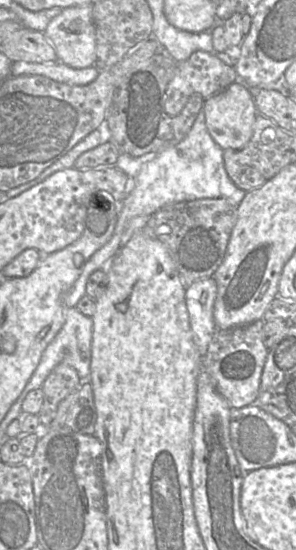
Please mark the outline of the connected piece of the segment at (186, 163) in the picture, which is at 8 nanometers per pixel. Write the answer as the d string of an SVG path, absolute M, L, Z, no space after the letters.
M201 109L192 128L182 141L161 150L153 160L142 165L129 193L121 203L112 238L86 262L78 279L64 296L65 307L76 307L78 301L86 295L86 284L90 275L100 270L108 259L115 257L122 249L123 233L134 217L150 216L166 205L197 199L224 198L238 205L246 192L237 187L228 176L223 154L224 150L213 140L207 130L205 114Z

